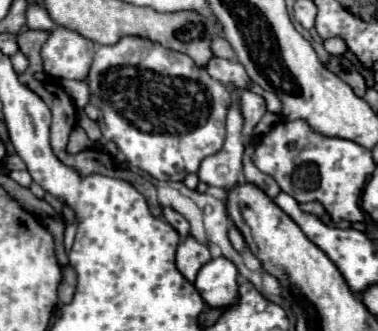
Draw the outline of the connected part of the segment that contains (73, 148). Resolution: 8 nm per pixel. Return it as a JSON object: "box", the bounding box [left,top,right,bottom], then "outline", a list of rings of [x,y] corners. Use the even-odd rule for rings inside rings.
{"box":[68,127,94,155],"outline":[[[76,127],[72,133],[70,133],[70,143],[68,143],[68,153],[70,155],[74,155],[74,153],[78,153],[78,151],[84,151],[84,149],[88,149],[88,147],[92,147],[94,143],[88,139],[88,135],[84,133],[84,129],[80,129],[80,127]]]}

